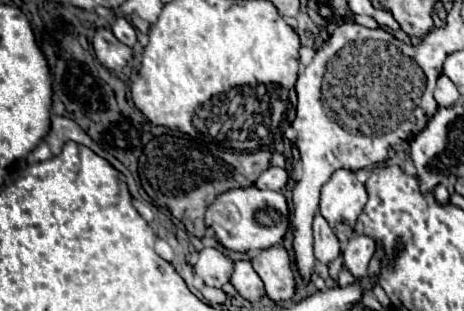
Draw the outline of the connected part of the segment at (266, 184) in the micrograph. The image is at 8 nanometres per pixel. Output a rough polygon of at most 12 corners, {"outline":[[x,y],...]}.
{"outline":[[268,167],[256,181],[258,189],[280,191],[288,183],[284,167]]}

